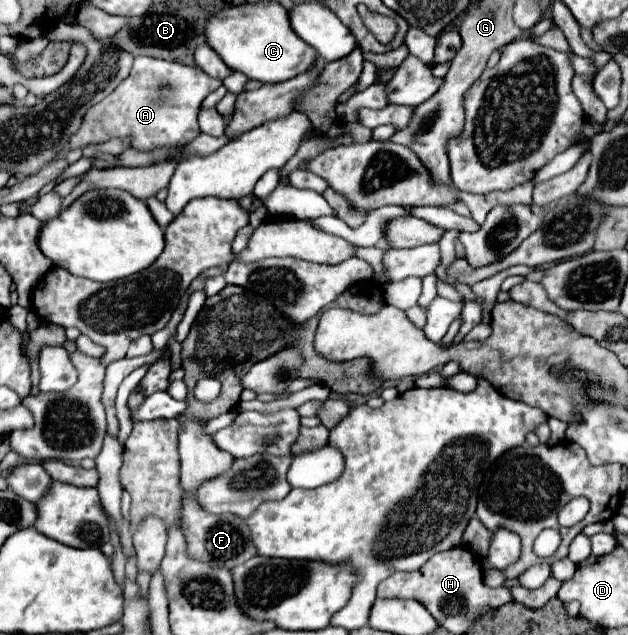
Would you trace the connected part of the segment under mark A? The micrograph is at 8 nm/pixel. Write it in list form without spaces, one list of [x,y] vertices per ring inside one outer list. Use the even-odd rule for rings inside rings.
[[[139,56],[133,62],[129,78],[125,78],[105,100],[89,108],[81,128],[71,136],[71,148],[125,136],[133,136],[135,150],[185,144],[199,134],[197,114],[201,102],[219,86],[221,82],[217,78],[207,76],[197,66]]]

